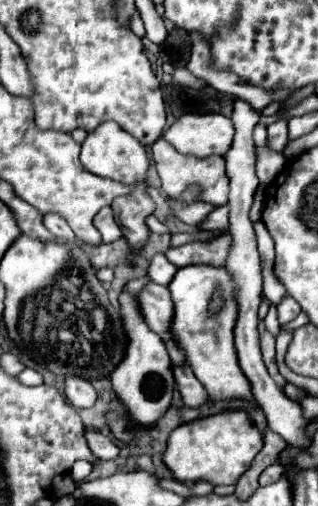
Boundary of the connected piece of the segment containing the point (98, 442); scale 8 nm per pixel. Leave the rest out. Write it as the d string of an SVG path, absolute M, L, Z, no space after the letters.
M86 426L84 428L84 436L86 436L86 442L88 442L88 448L92 450L92 454L96 458L100 458L100 460L114 460L118 456L118 446L108 436L98 432L96 428Z

